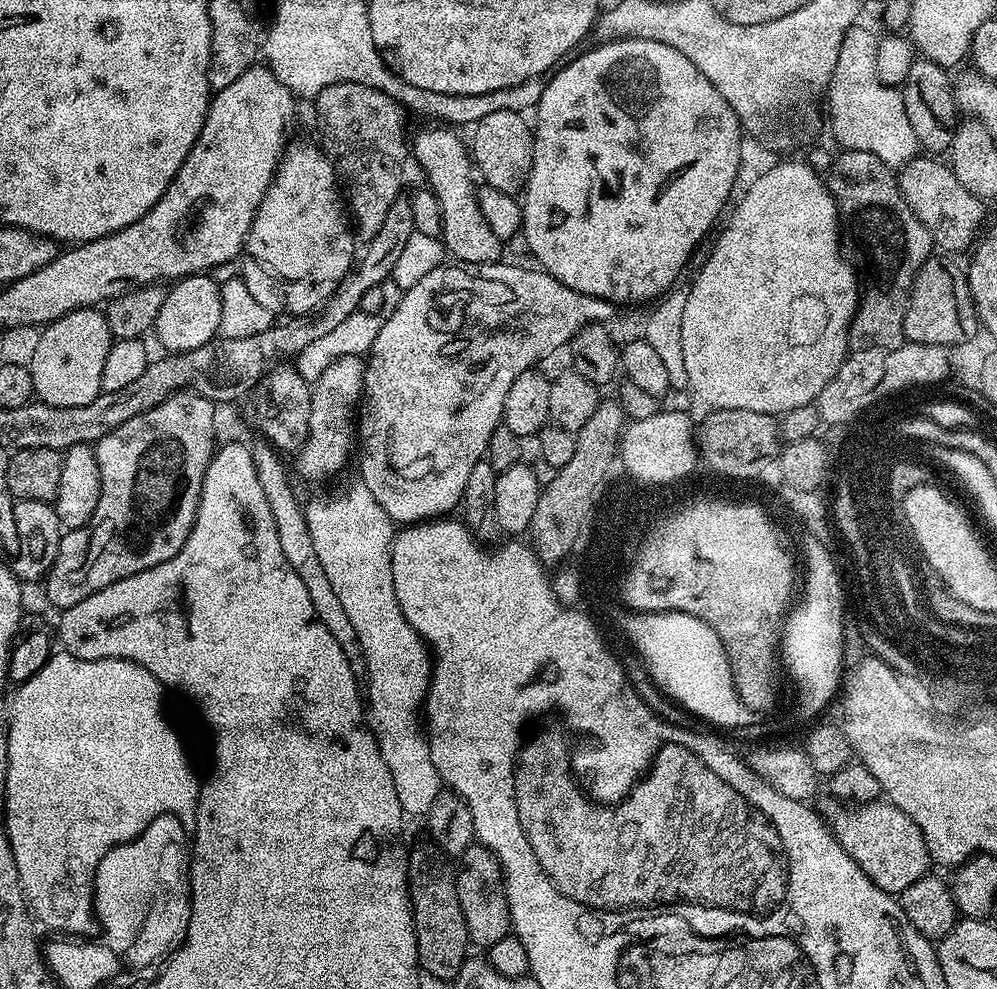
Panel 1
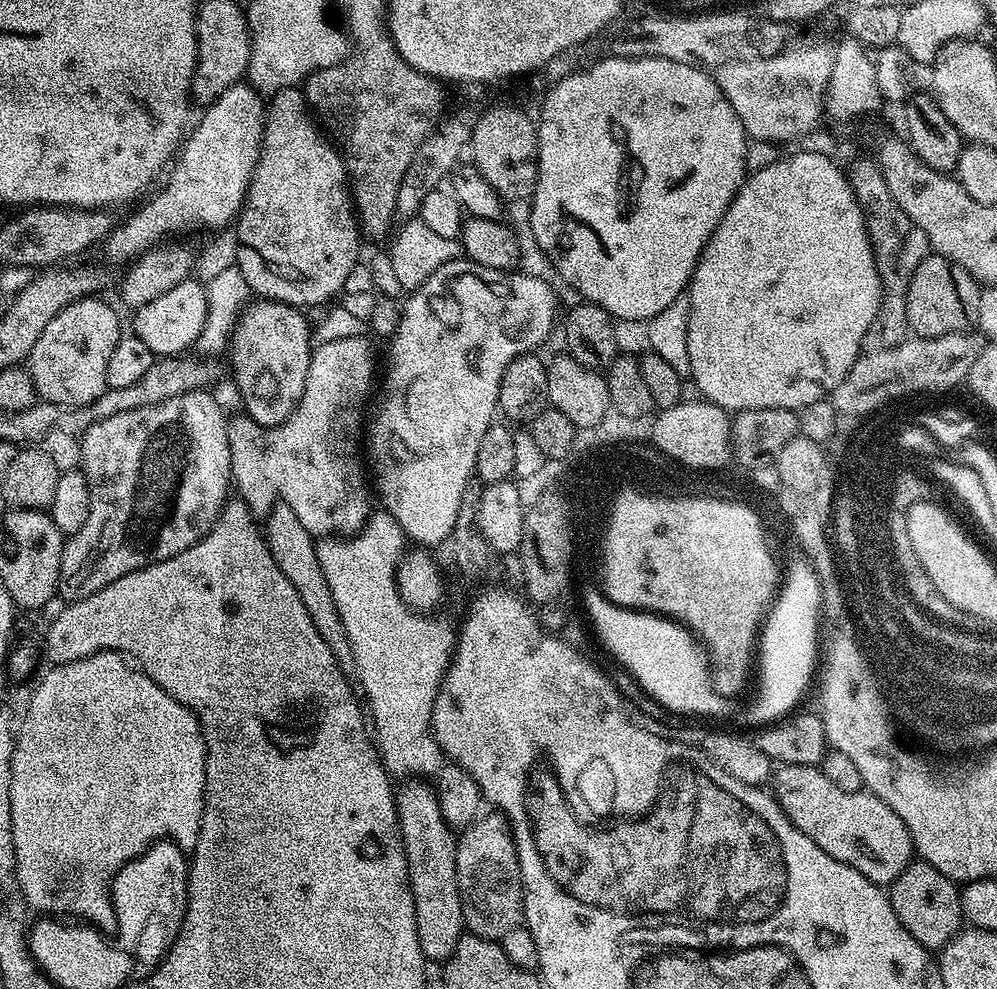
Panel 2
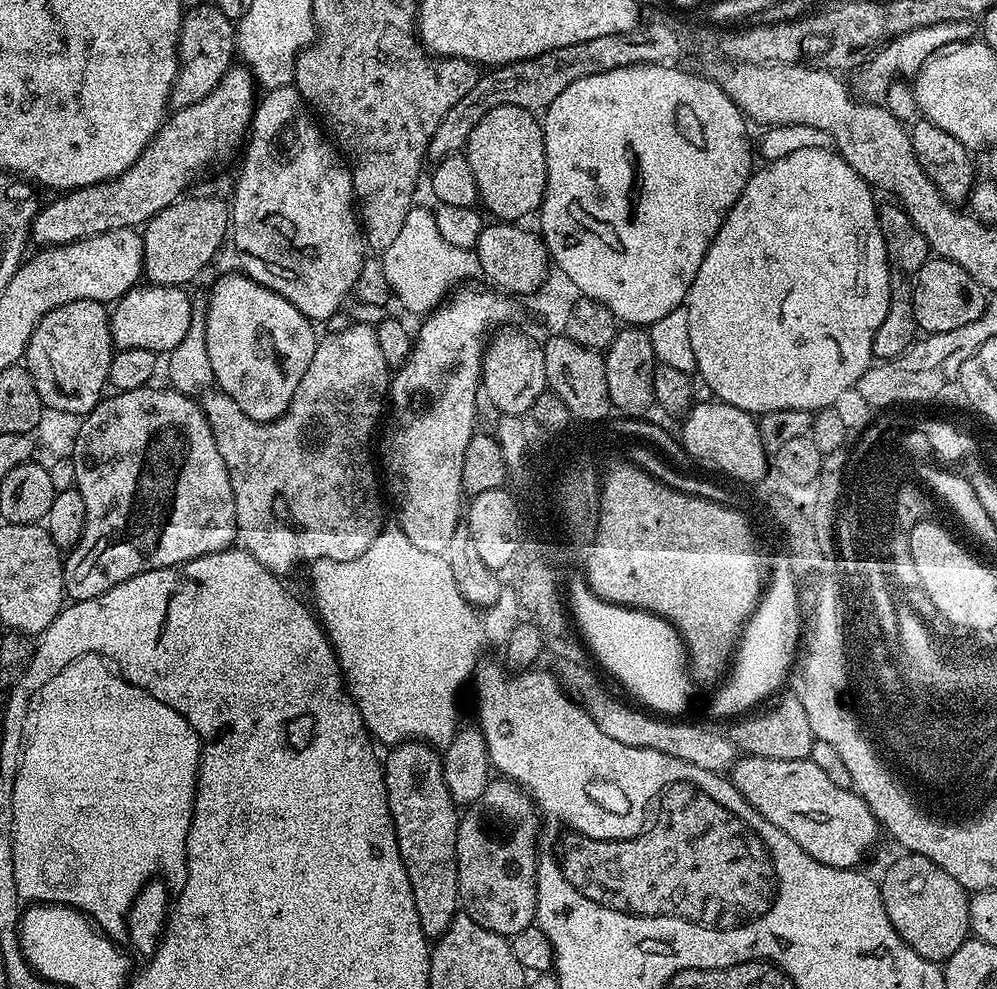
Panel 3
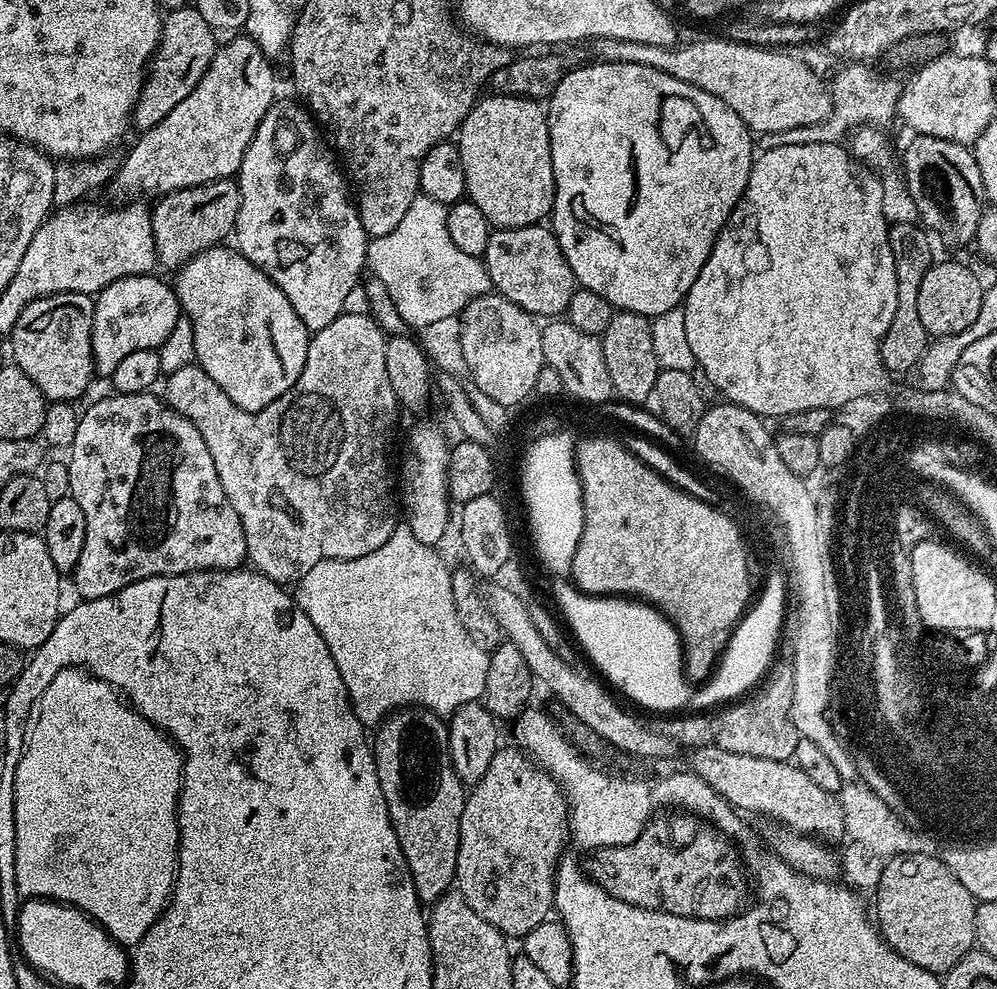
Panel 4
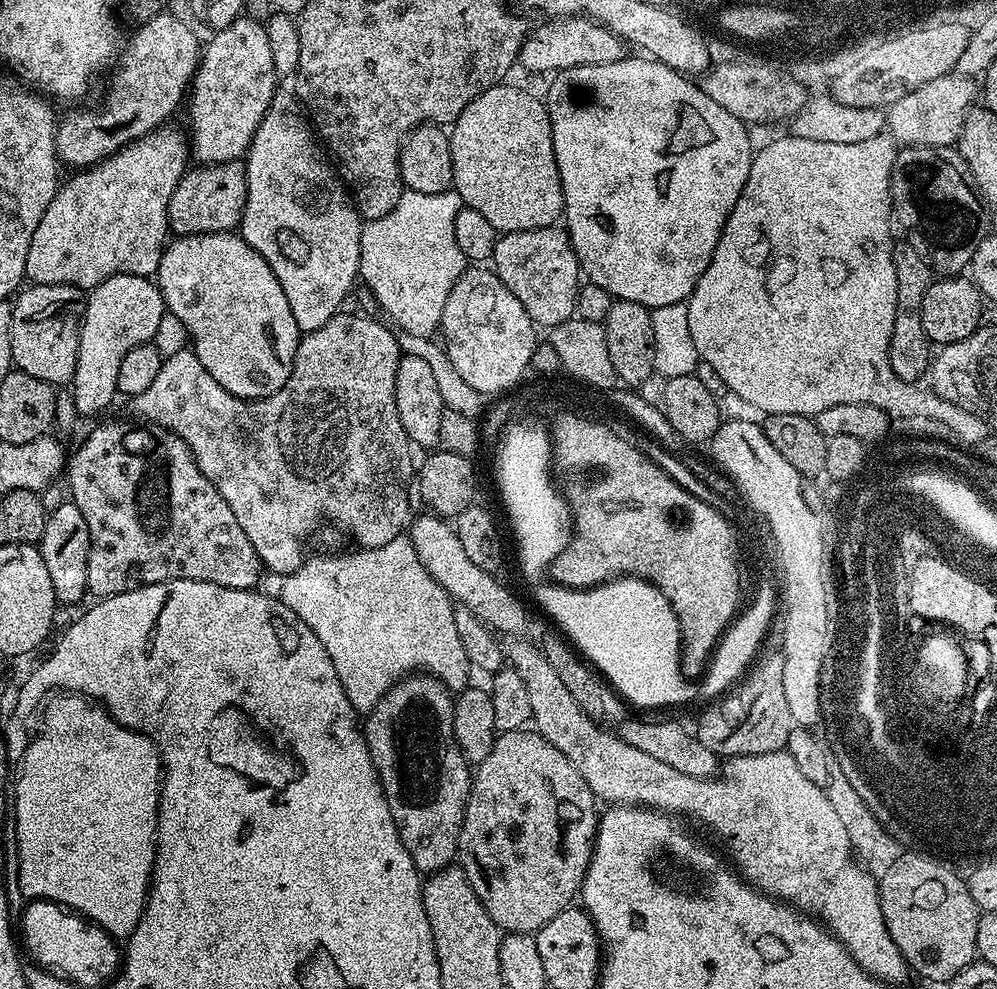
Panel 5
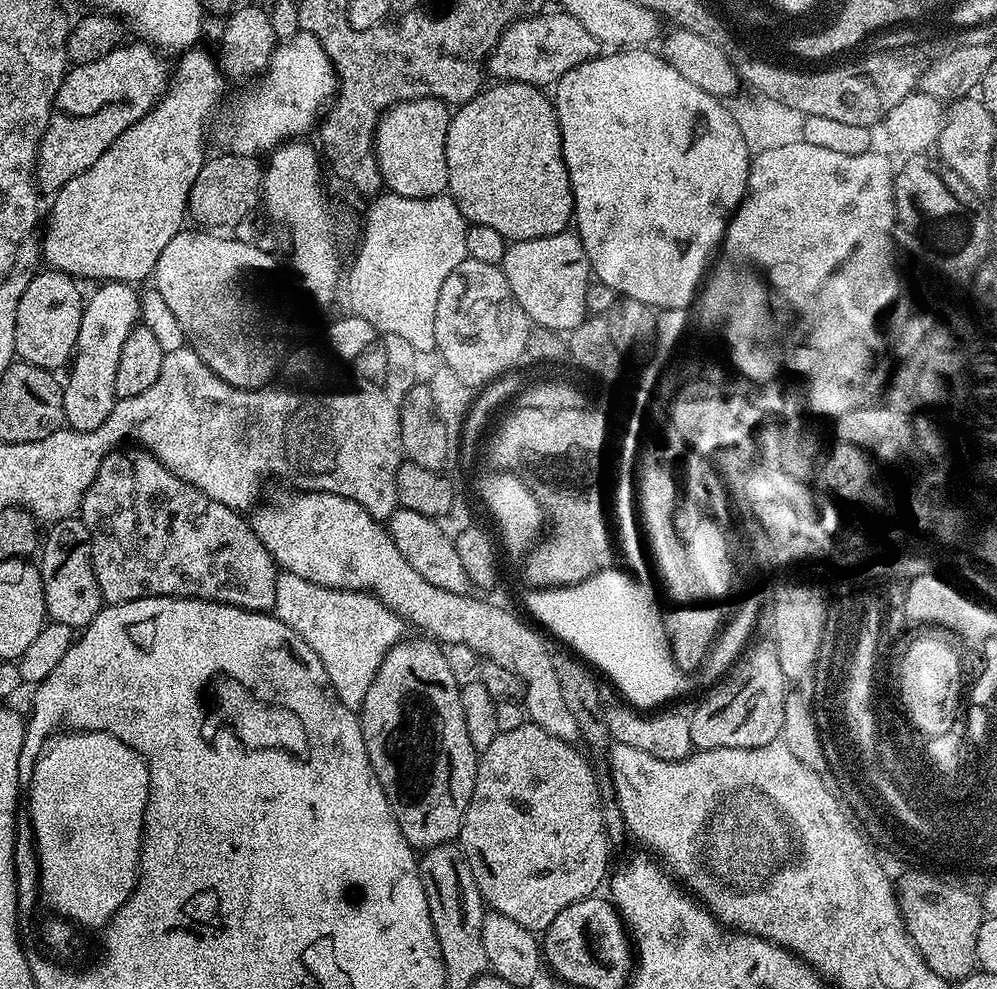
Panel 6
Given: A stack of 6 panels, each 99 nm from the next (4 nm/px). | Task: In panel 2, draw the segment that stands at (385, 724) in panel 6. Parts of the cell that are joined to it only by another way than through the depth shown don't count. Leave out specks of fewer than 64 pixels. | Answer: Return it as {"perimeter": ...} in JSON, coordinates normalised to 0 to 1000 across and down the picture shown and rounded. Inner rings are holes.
{"perimeter":[[[405,791],[396,802],[397,826],[401,832],[401,846],[405,852],[405,862],[409,869],[409,895],[415,908],[415,928],[419,936],[419,957],[423,957],[426,972],[441,971],[448,973],[455,965],[461,947],[466,945],[463,908],[459,900],[457,887],[457,850],[458,842],[443,827],[439,815],[436,796],[429,791]]]}

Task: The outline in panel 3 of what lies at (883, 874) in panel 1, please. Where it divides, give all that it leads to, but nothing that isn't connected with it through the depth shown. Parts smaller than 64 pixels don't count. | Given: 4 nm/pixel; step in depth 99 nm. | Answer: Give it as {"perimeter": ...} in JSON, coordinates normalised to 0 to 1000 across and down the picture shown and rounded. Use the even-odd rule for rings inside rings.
{"perimeter":[[[746,762],[734,774],[732,788],[768,831],[776,831],[776,835],[780,835],[784,843],[792,843],[812,868],[828,876],[858,879],[885,845],[885,838],[866,807],[854,797],[837,795],[812,766],[780,770],[776,766]]]}

